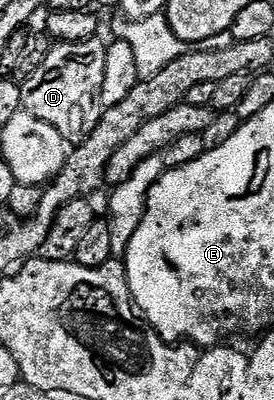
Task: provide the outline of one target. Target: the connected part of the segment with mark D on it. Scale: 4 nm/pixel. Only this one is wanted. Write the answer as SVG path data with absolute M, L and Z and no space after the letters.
M100 40L87 42L62 42L53 45L53 50L44 58L44 63L22 82L23 109L46 120L69 144L85 142L94 132L102 113L99 99L106 72L108 46Z

